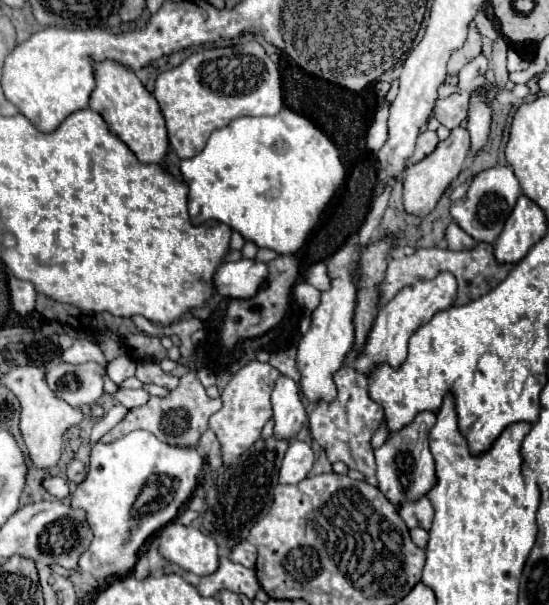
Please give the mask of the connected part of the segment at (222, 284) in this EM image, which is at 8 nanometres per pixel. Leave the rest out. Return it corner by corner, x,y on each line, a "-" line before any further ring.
240,258
238,262
226,262
214,276
218,294
226,298
252,298
260,284
268,276
268,264
260,260

